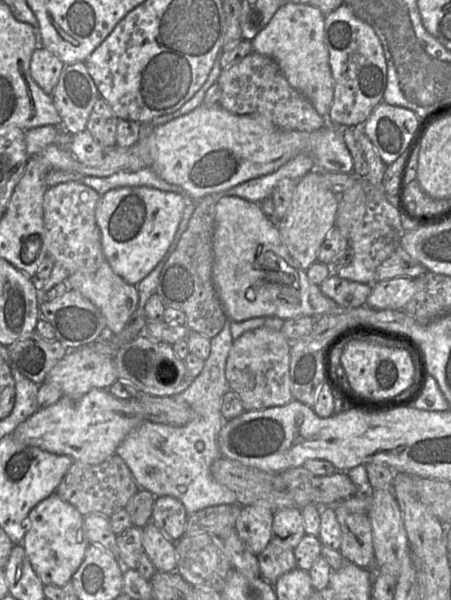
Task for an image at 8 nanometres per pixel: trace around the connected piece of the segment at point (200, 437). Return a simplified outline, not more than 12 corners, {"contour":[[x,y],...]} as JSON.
{"contour":[[266,317],[227,321],[201,373],[173,396],[193,417],[143,421],[116,455],[141,489],[188,514],[237,503],[210,471],[233,341]]}

